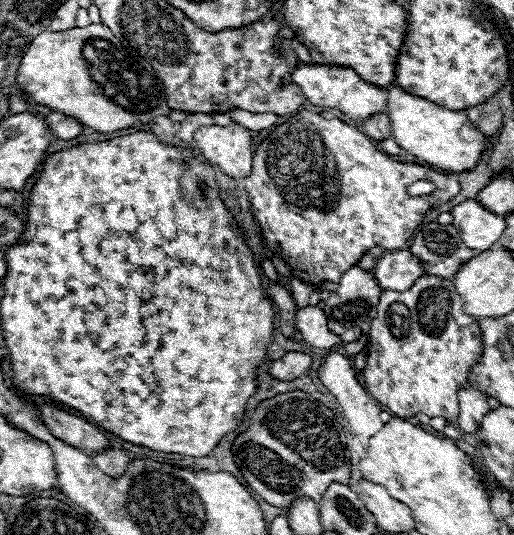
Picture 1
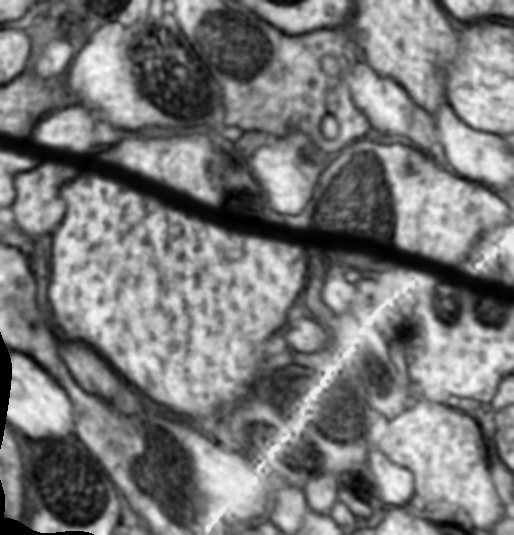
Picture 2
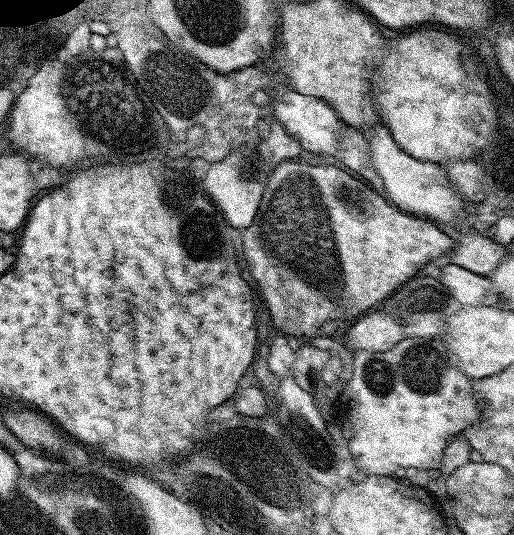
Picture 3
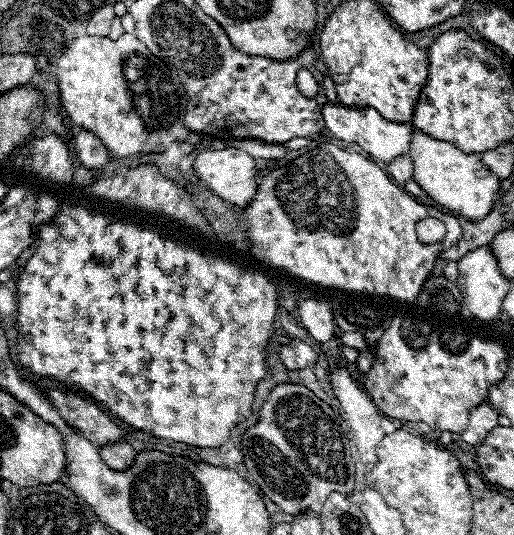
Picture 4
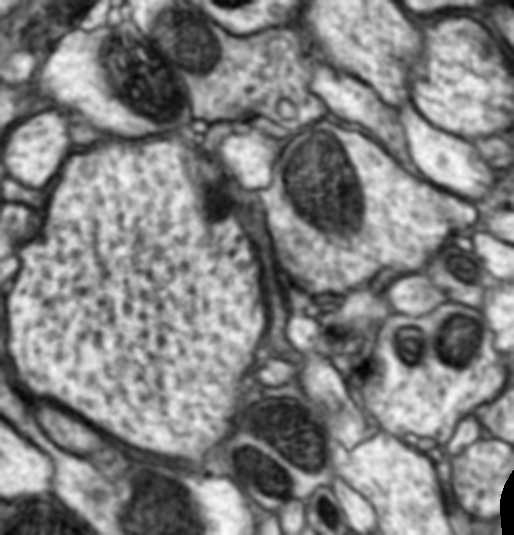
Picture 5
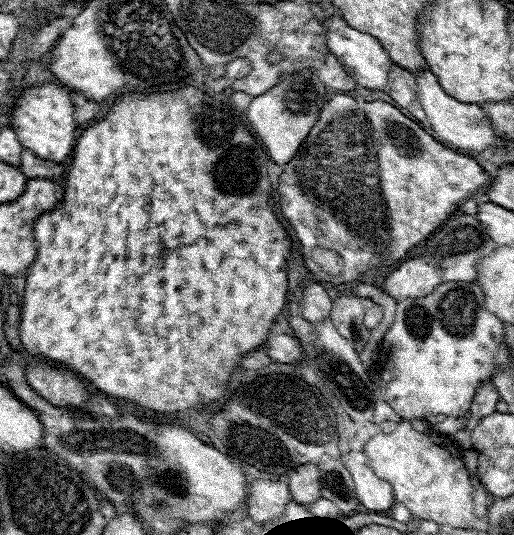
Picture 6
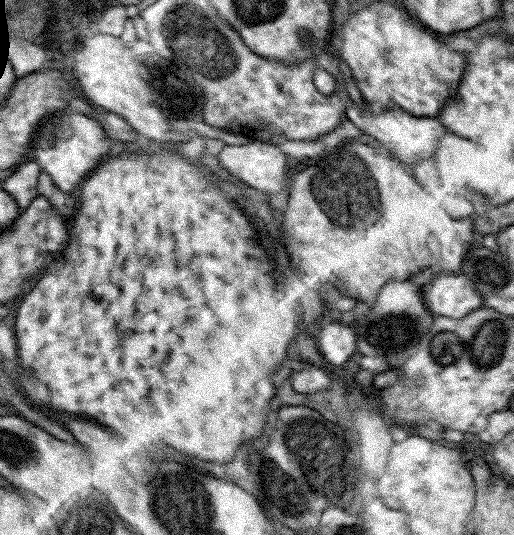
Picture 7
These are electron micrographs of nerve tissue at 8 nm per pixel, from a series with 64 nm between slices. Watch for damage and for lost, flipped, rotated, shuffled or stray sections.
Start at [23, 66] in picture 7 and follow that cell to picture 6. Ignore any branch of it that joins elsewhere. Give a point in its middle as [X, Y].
[48, 35]

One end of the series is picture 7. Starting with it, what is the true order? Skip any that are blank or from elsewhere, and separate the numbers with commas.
7, 4, 1, 5, 2, 3, 6

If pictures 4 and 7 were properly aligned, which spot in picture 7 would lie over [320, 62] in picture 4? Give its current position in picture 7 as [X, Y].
[335, 58]

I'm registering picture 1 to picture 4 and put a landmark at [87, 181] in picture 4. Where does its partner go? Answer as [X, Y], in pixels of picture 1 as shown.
[74, 147]

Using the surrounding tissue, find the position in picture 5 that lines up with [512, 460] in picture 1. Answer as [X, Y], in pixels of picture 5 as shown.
[482, 485]

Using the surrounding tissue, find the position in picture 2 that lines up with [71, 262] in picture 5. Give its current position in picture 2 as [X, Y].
[115, 203]

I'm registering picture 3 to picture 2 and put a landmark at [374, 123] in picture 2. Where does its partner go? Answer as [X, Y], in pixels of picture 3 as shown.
[307, 146]

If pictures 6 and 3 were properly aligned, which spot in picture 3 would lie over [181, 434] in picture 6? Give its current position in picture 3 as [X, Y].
[143, 480]

